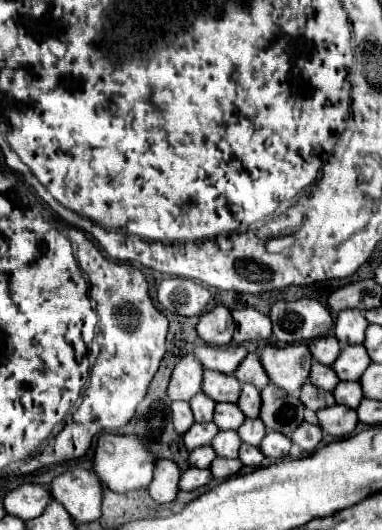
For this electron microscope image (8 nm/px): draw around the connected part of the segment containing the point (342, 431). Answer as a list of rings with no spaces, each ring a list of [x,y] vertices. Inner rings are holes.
[[[341,404],[319,410],[317,418],[319,418],[323,432],[329,432],[333,436],[349,436],[359,422],[357,412],[353,408],[341,406]]]

